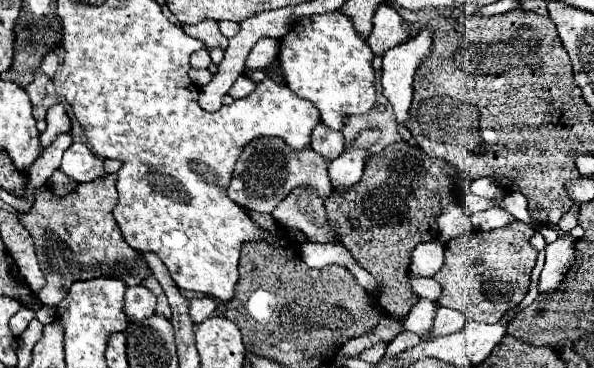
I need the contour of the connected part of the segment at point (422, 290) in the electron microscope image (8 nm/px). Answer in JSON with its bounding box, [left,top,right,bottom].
[409,275,443,303]

